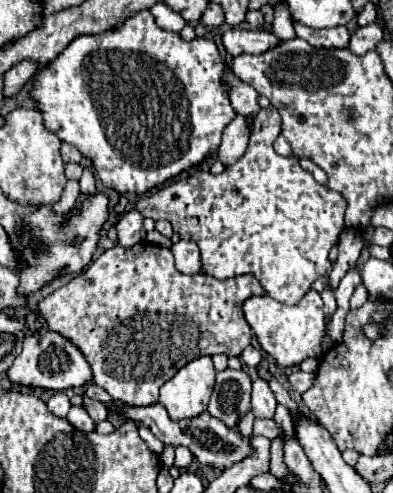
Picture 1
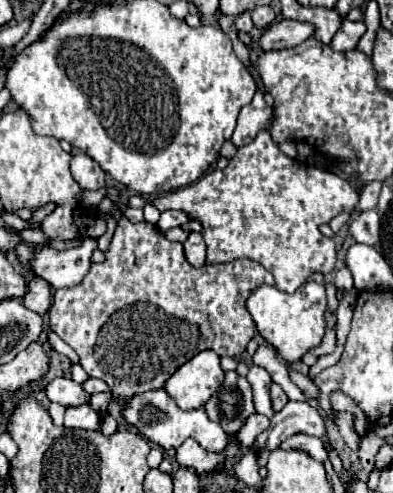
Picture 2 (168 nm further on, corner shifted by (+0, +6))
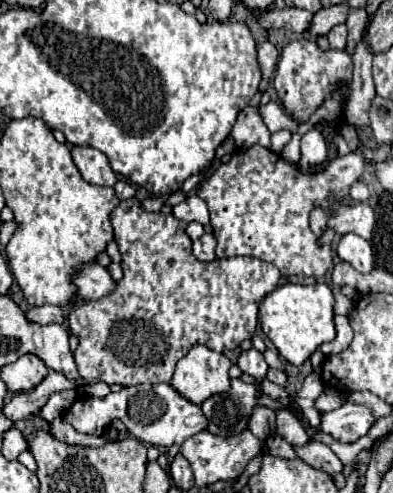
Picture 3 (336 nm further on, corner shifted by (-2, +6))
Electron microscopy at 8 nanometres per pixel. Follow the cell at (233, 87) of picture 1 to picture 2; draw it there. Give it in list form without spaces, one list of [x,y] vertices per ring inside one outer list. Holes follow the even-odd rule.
[[[249,104],[241,108],[241,114],[237,118],[237,126],[235,132],[231,136],[231,142],[239,148],[249,144],[261,130],[265,130],[269,126],[269,118],[267,118],[267,106],[263,108],[251,108]]]

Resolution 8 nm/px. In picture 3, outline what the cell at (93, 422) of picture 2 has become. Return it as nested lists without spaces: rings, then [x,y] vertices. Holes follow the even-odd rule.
[[[139,384],[111,392],[105,400],[101,398],[79,398],[65,412],[65,420],[81,434],[101,436],[113,418],[121,418],[129,426],[129,434],[141,442],[171,448],[173,444],[181,446],[187,438],[197,432],[207,430],[207,418],[201,412],[201,406],[187,402],[183,396],[175,394],[171,384]]]

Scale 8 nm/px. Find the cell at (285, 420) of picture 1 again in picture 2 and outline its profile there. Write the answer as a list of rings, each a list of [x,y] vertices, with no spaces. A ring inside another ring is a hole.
[[[275,382],[271,384],[271,402],[273,402],[275,410],[281,410],[285,406],[285,402],[289,402],[287,396],[285,396],[285,392],[281,390],[281,386],[275,384]]]

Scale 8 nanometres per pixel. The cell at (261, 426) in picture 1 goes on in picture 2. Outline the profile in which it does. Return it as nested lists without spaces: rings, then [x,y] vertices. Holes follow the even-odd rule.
[[[293,434],[291,438],[287,438],[281,444],[281,450],[301,450],[305,454],[309,454],[311,458],[315,458],[317,462],[325,462],[327,460],[327,450],[321,438],[313,438],[307,434]]]

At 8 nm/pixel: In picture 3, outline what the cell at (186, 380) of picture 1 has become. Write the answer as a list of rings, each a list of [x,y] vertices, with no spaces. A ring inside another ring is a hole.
[[[193,346],[189,350],[187,356],[183,356],[179,362],[177,362],[177,368],[175,368],[175,374],[173,374],[173,380],[171,380],[171,386],[189,402],[201,406],[209,396],[213,394],[219,394],[223,390],[229,388],[229,368],[231,368],[231,362],[225,354],[217,354],[213,352],[211,348],[207,346]]]

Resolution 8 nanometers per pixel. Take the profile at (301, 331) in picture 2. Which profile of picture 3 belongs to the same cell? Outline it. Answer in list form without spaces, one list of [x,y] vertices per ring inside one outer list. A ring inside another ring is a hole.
[[[281,284],[259,302],[259,322],[265,336],[277,346],[279,354],[293,366],[301,366],[323,342],[335,338],[331,288],[327,284]]]

